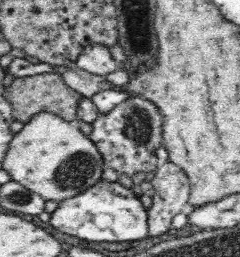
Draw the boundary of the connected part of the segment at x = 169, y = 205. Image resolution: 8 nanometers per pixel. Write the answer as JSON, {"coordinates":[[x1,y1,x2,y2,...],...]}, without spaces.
{"coordinates":[[169,160,156,167,152,185,156,191,148,209,148,236,155,238,169,232,173,228,173,217,186,211,190,190,185,172]]}

